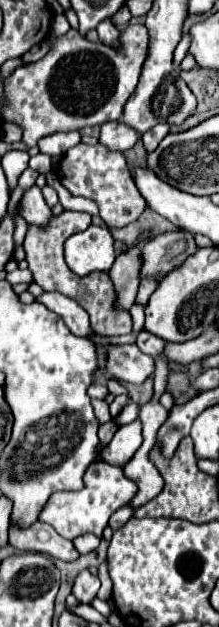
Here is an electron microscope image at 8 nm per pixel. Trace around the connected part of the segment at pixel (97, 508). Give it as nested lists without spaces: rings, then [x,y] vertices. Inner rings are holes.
[[[95,462],[85,472],[85,486],[79,492],[55,492],[47,504],[43,506],[43,512],[39,514],[41,522],[51,524],[63,538],[77,538],[81,534],[95,534],[101,536],[105,530],[111,514],[125,506],[133,494],[137,492],[137,484],[131,482],[119,466],[111,466],[107,462]]]

